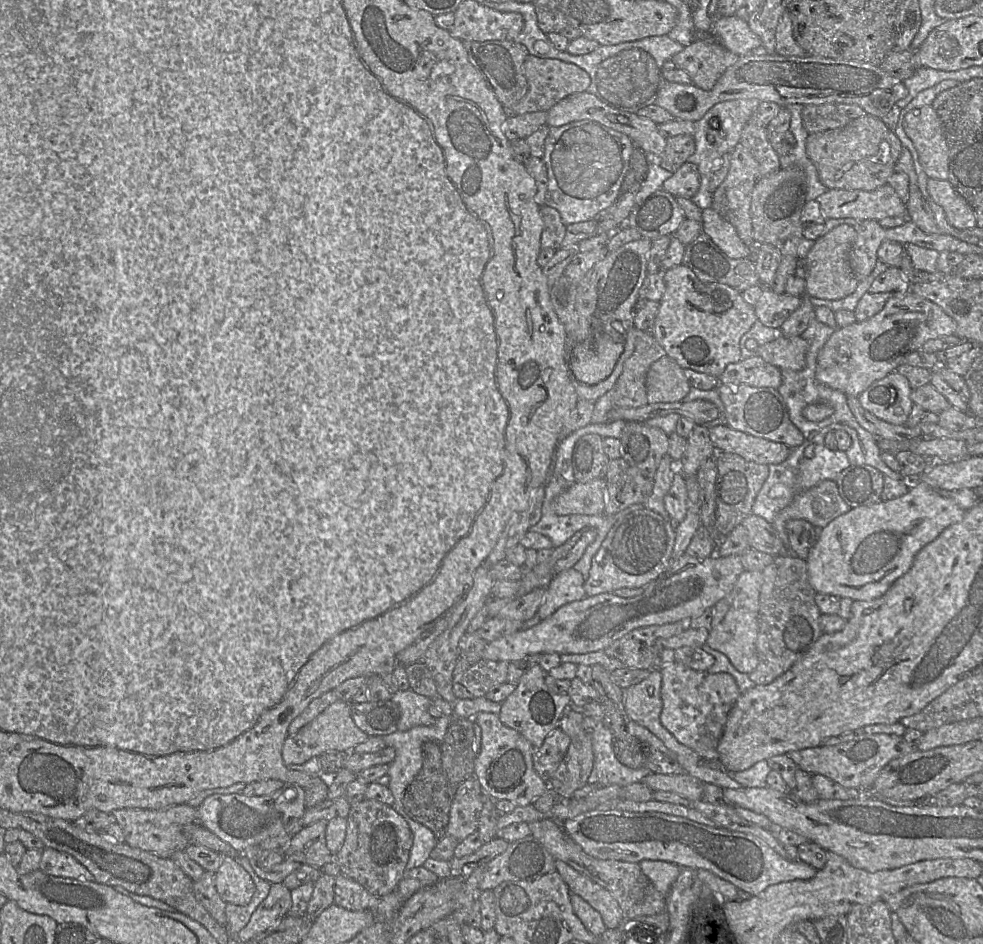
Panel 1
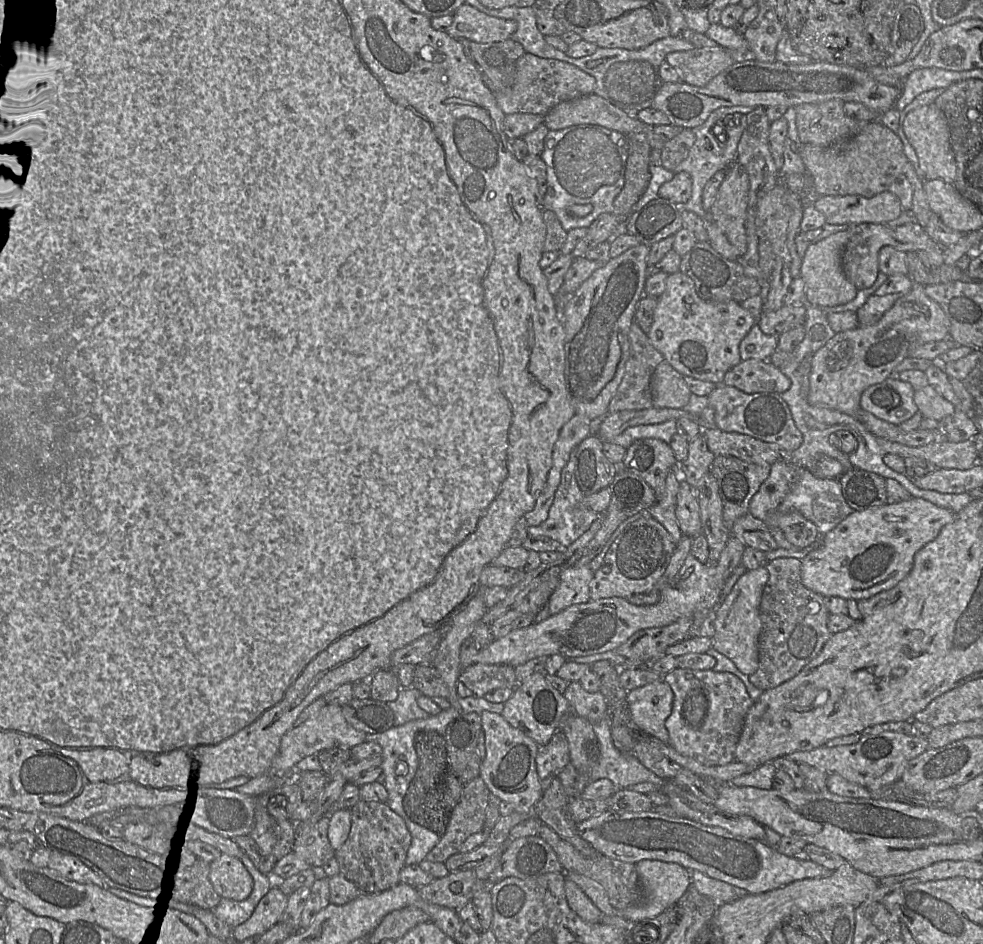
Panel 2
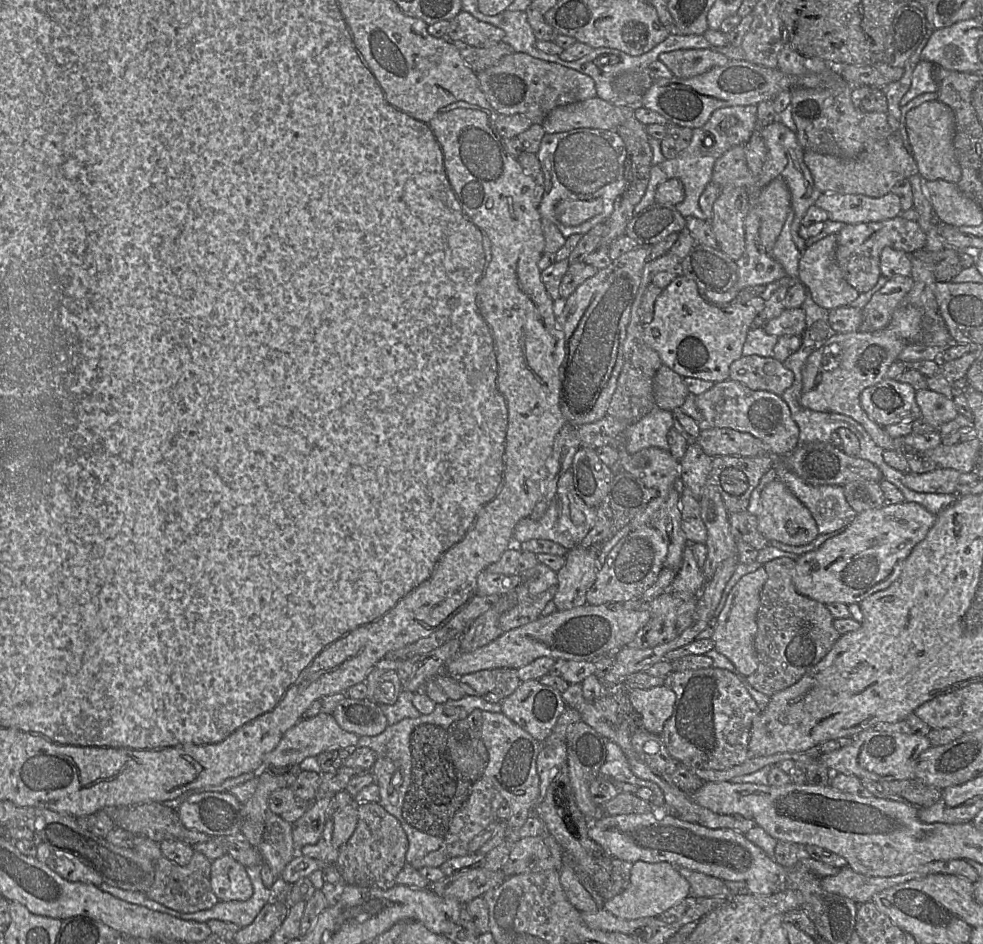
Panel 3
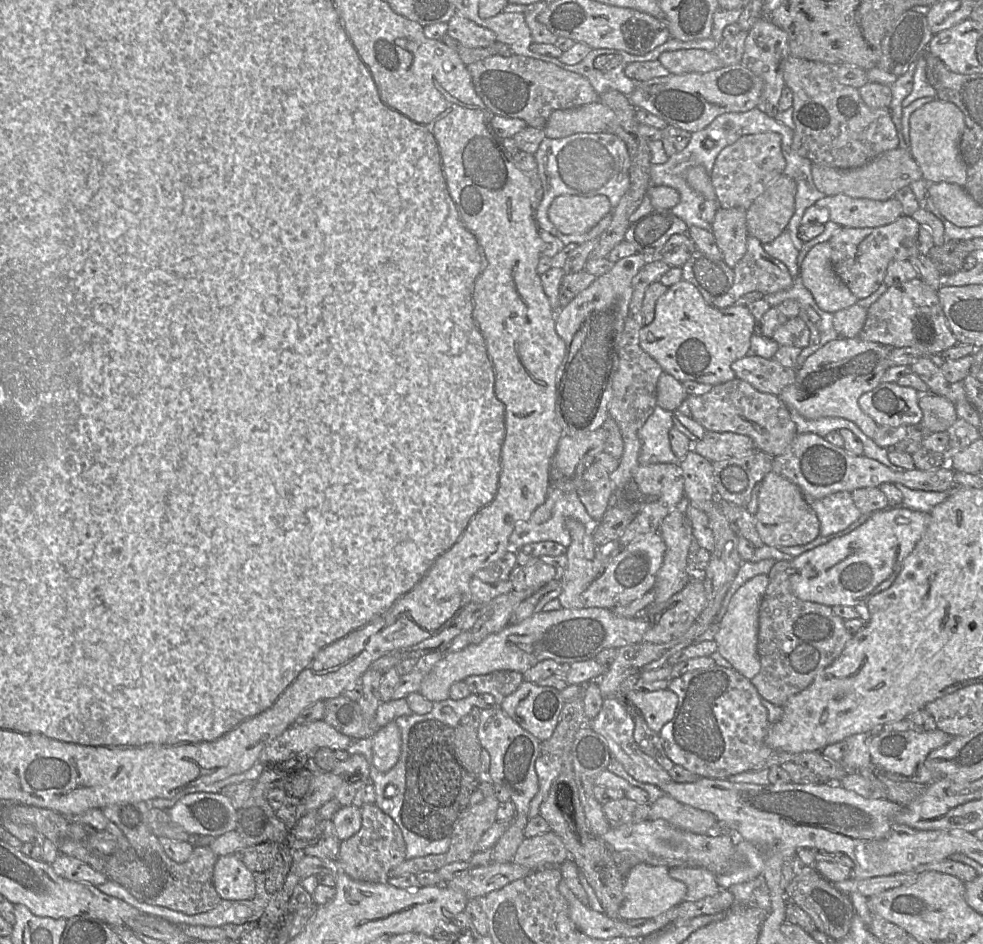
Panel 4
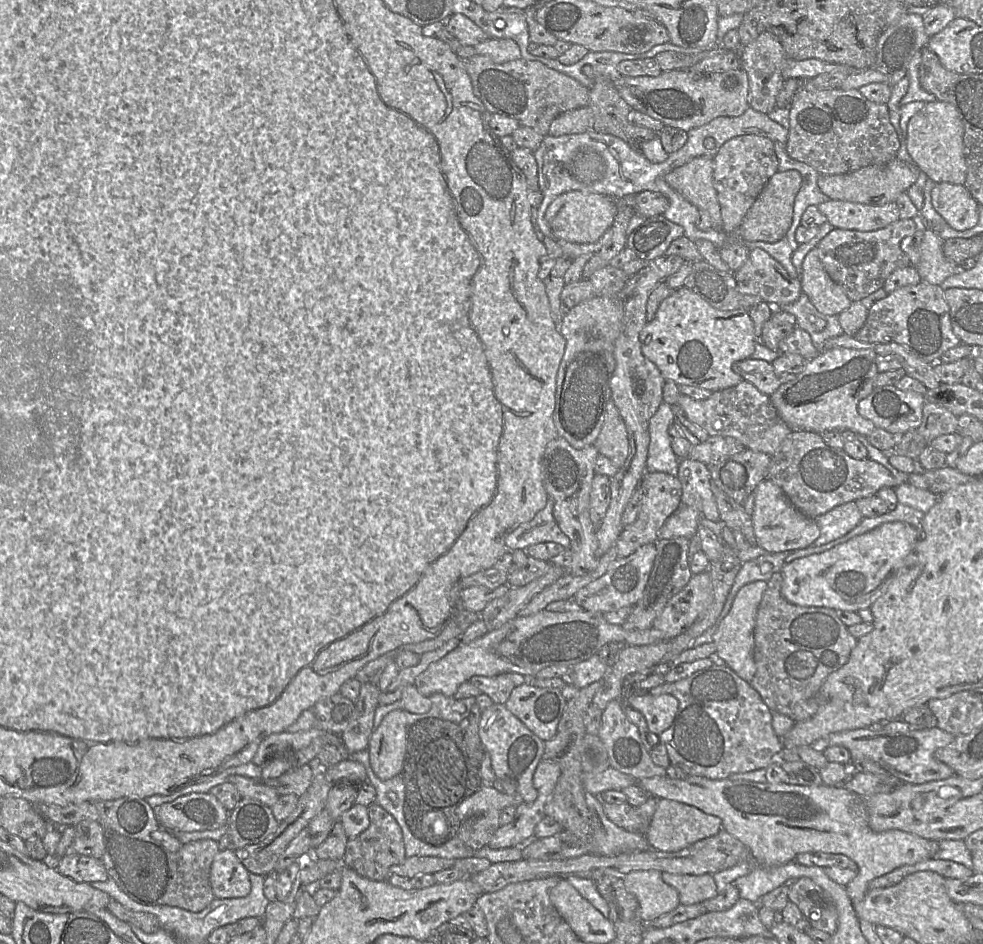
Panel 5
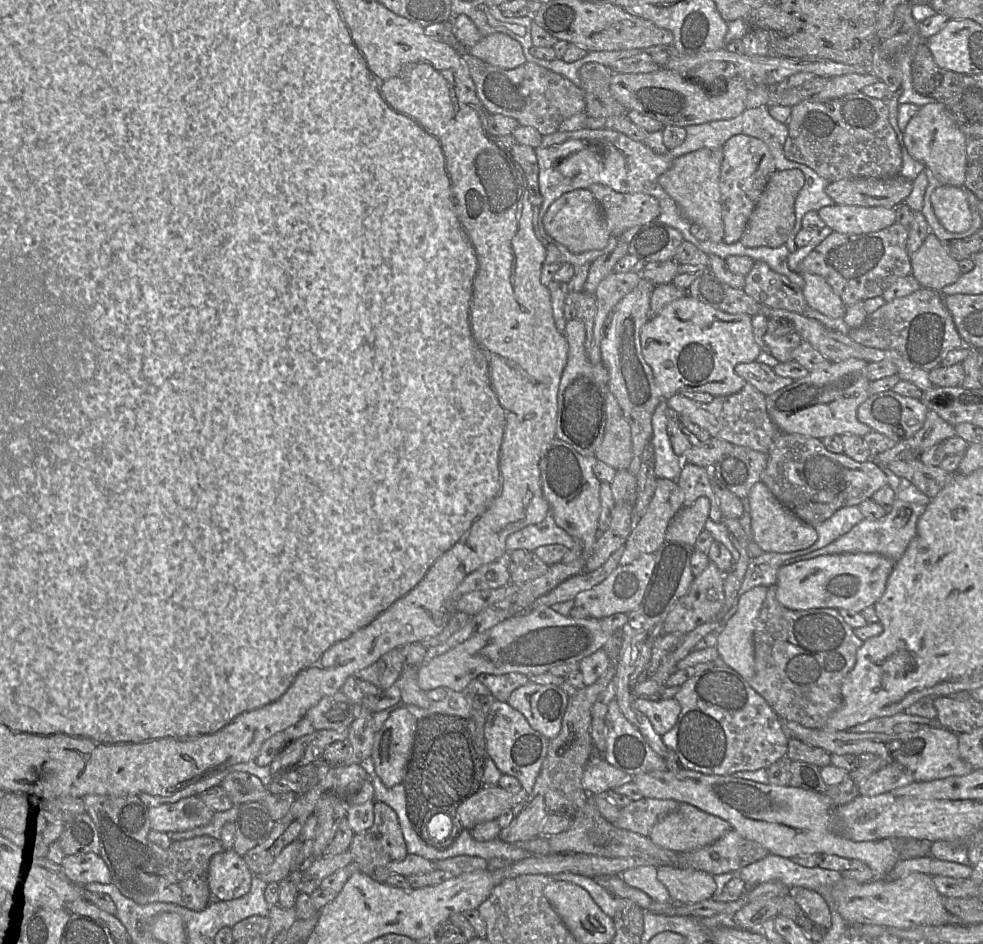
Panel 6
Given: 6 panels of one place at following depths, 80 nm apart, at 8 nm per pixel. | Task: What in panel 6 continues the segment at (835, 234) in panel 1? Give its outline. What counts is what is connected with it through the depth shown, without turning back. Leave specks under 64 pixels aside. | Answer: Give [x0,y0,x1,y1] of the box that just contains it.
[802,273,847,318]

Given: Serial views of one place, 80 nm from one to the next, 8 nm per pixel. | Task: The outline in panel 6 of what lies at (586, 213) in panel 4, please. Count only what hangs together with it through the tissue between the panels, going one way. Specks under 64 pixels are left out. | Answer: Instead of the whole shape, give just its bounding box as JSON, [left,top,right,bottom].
[543,189,611,254]

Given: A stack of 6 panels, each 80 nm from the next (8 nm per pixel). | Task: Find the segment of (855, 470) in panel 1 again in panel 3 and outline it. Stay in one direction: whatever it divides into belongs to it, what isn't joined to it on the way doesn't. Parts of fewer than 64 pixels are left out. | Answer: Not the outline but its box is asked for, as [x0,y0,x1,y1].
[842,480,884,514]

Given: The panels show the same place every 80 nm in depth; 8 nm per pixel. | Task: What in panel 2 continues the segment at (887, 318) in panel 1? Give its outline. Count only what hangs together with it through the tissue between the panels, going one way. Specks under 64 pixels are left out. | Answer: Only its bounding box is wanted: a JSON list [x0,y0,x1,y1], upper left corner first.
[807,284,950,418]

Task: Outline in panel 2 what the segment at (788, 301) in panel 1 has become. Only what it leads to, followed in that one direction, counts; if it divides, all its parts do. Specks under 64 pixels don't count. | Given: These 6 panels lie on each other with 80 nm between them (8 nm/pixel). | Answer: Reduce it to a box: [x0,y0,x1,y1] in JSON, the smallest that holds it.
[758,304,806,335]

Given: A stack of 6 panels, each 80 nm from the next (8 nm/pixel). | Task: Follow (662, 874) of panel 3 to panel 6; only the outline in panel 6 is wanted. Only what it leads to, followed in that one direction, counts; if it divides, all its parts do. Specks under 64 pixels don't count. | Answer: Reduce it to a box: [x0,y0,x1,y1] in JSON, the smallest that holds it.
[619,866,672,903]

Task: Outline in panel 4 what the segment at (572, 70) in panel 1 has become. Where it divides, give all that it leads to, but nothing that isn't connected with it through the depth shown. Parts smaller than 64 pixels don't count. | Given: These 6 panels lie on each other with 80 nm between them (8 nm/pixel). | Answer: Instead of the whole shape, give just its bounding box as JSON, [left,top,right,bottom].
[467,55,599,129]

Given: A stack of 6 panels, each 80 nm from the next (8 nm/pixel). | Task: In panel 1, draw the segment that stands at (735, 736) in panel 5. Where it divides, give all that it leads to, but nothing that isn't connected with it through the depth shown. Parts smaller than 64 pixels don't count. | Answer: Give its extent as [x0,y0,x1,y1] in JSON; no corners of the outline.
[660,660,741,762]

